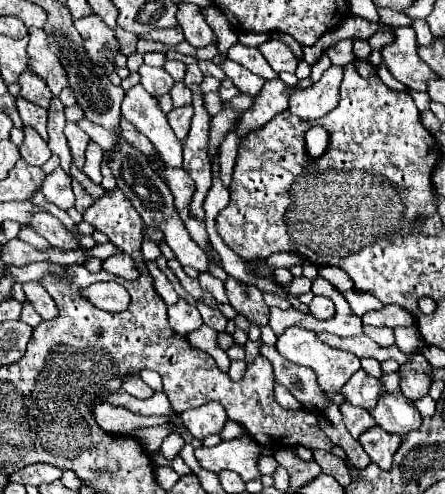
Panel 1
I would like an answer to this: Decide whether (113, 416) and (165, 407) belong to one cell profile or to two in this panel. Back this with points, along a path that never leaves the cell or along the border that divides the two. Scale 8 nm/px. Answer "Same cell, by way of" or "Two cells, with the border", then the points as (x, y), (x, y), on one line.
Two cells, with the border (104, 402), (112, 403), (114, 406), (125, 407), (126, 410), (132, 411), (134, 414), (136, 414), (136, 416), (158, 416), (167, 418), (177, 417)

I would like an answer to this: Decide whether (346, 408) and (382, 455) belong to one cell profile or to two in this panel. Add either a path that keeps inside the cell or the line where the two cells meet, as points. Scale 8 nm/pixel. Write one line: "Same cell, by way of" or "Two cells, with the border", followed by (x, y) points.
Two cells, with the border (358, 440), (361, 438), (361, 435), (365, 433), (365, 431), (369, 431), (371, 427), (377, 426)

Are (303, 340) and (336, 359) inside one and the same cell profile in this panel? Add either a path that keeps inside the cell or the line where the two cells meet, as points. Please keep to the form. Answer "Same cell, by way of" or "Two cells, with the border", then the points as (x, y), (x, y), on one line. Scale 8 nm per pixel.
Same cell, by way of (318, 350)

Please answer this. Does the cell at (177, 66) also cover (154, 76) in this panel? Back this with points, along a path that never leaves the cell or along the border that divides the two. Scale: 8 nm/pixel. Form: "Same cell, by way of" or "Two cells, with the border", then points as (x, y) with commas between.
Two cells, with the border (164, 67), (165, 71), (167, 71), (167, 73), (169, 73), (169, 75), (171, 75), (171, 77), (173, 77), (173, 79), (176, 82)

